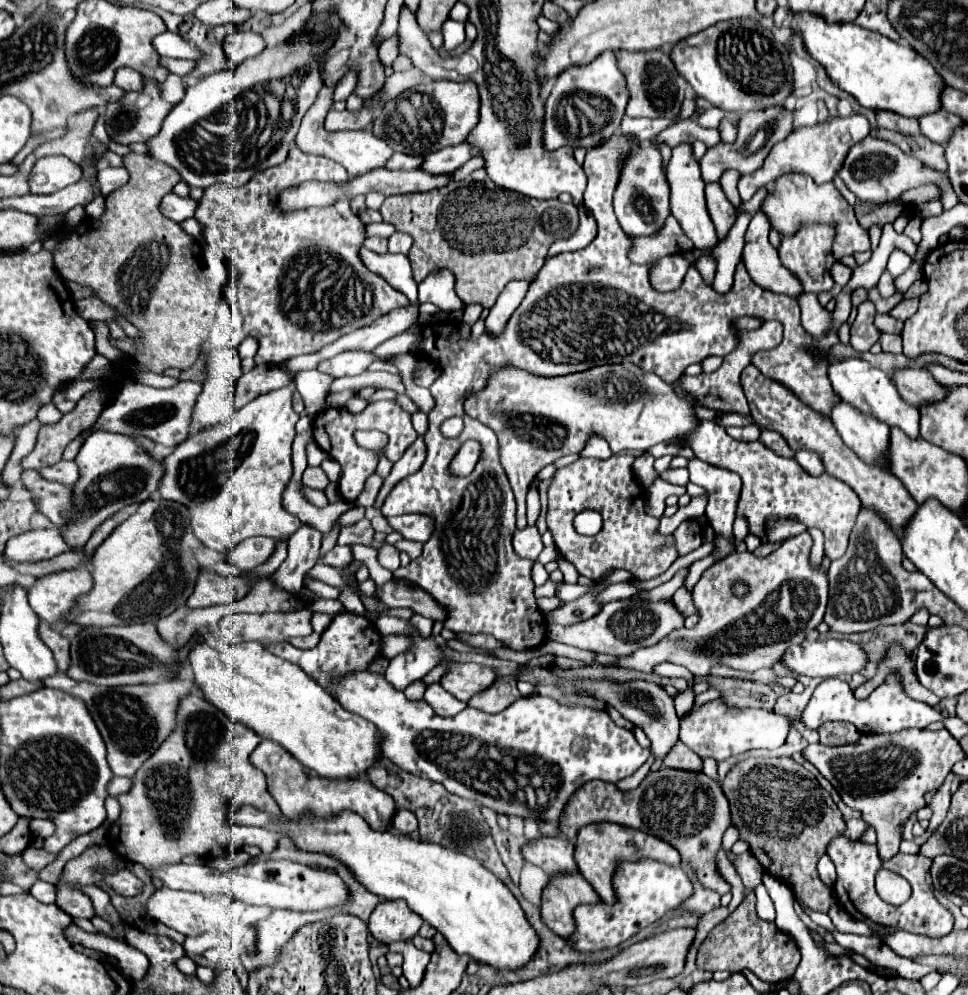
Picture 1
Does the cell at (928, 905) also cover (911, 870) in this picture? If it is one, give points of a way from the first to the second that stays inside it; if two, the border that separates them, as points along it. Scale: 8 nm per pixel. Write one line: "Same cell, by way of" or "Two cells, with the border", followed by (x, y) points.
Same cell, by way of (917, 888)

